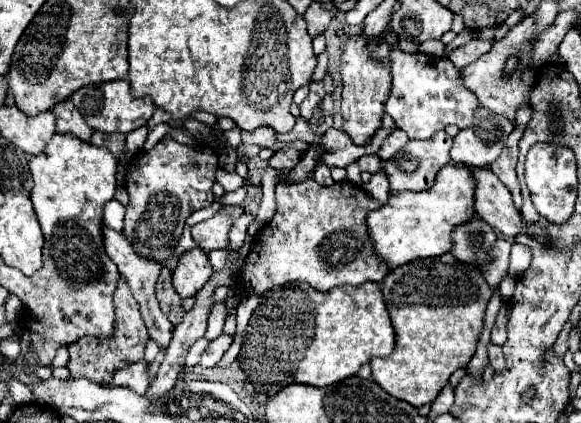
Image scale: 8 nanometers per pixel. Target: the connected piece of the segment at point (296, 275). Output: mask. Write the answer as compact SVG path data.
M306 179L302 183L276 185L276 215L262 227L253 242L252 249L246 257L246 263L236 279L236 289L242 295L262 295L264 291L290 283L290 281L306 281L316 291L330 291L340 285L360 285L364 281L380 283L388 273L388 267L374 257L370 237L366 233L366 213L380 207L376 199L372 199L362 187L352 185L348 181L334 183L330 187L318 185L314 179Z

